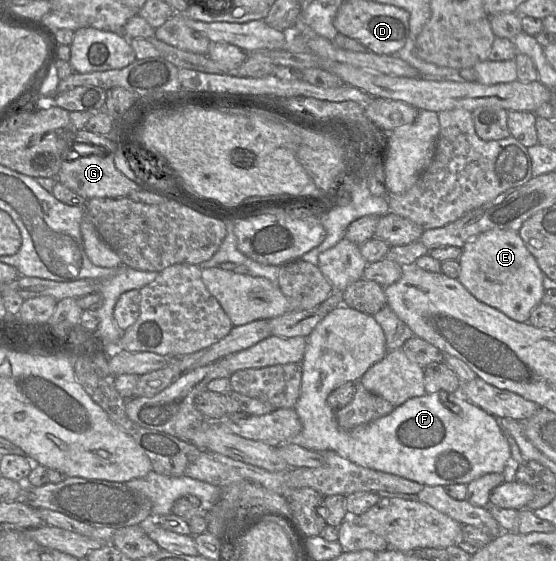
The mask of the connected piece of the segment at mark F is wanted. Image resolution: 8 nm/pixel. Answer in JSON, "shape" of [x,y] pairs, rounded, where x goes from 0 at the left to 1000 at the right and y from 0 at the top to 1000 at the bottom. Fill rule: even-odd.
{"shape":[[[617,544],[592,558],[579,558],[577,572],[552,602],[550,624],[541,643],[541,697],[529,731],[538,742],[543,766],[525,788],[570,806],[601,804],[646,831],[703,843],[772,866],[842,863],[872,845],[903,843],[919,825],[919,800],[899,761],[897,745],[838,713],[829,702],[766,701],[734,711],[710,725],[701,738],[664,756],[629,766],[610,759],[603,733],[588,718],[588,708],[608,688],[646,679],[658,661],[694,631],[692,595],[669,561]],[[802,717],[820,720],[826,736],[811,733]]]}

